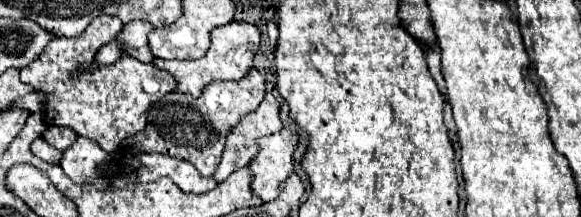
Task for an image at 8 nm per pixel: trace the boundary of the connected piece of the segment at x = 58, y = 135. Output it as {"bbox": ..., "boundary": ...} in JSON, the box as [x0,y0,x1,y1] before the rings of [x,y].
{"bbox":[43,125,79,151],"boundary":[[[51,125],[51,127],[47,127],[47,131],[43,133],[43,139],[49,141],[49,145],[53,145],[53,147],[59,149],[59,151],[69,149],[69,147],[75,143],[77,137],[79,137],[79,135],[77,135],[73,129],[69,129],[69,127],[59,127],[59,125]]]}

